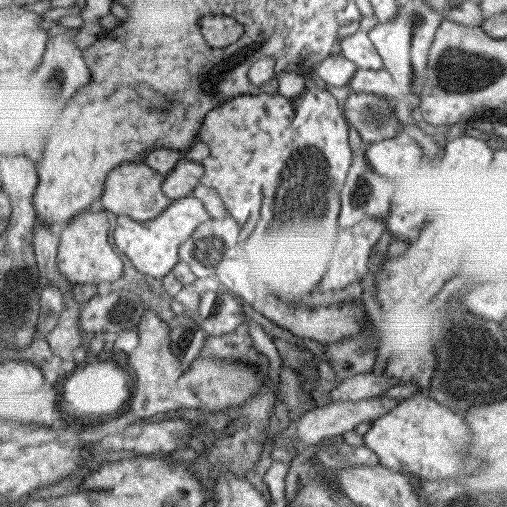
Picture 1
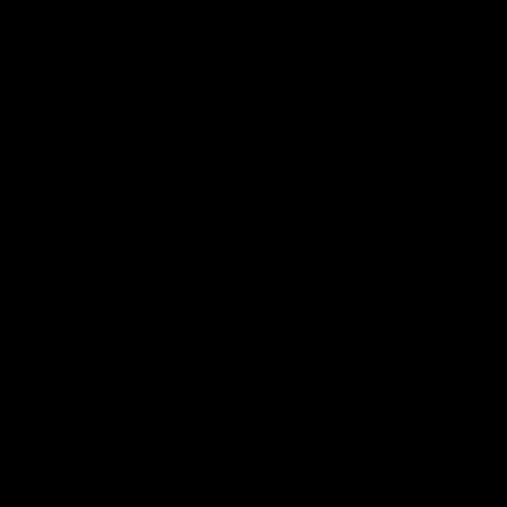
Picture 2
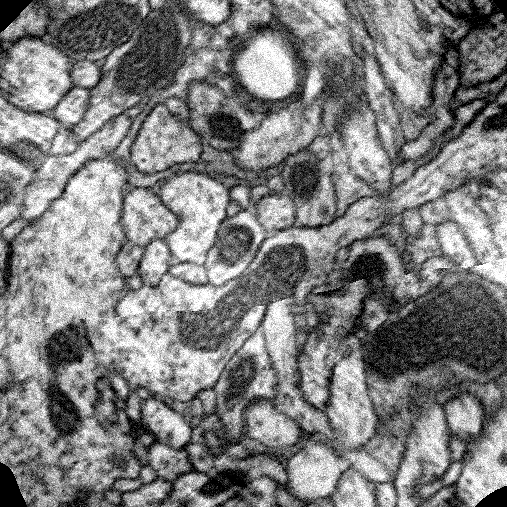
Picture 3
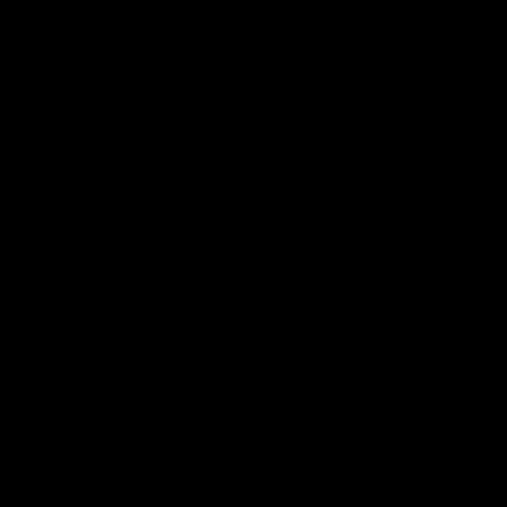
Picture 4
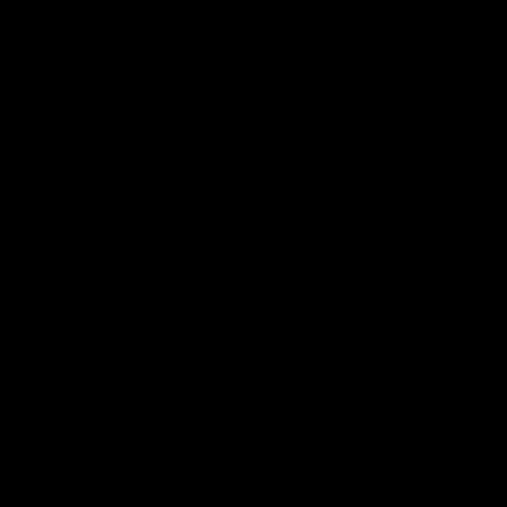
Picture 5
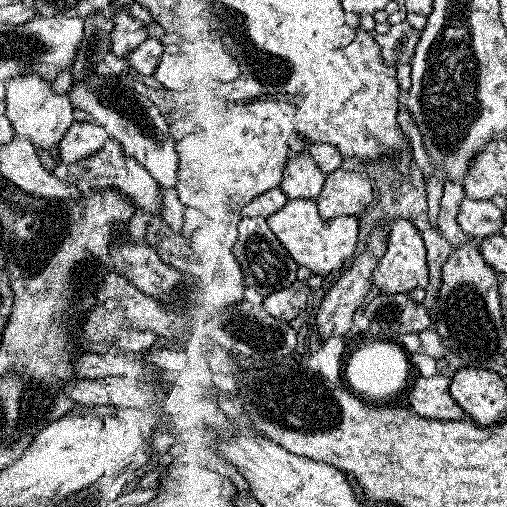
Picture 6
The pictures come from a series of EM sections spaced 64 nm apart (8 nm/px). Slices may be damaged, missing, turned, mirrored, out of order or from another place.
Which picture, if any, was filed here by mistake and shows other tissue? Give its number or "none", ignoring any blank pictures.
none

